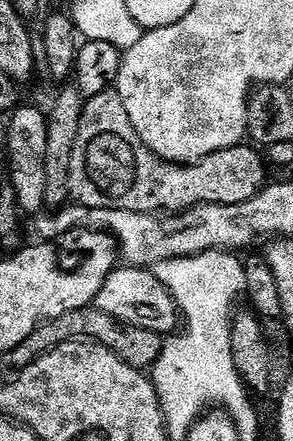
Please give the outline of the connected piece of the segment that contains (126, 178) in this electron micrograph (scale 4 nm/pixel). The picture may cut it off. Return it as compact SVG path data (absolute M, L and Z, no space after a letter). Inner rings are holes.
M106 91L83 103L81 131L77 134L77 147L73 147L73 163L69 167L71 201L87 209L116 209L156 215L186 213L198 205L245 203L256 197L269 181L268 162L260 150L259 153L250 149L247 143L240 143L225 151L213 151L213 155L201 158L194 165L172 165L170 161L162 161L154 151L145 147L141 135L137 135L133 123L129 123L125 103L121 103L118 92Z

